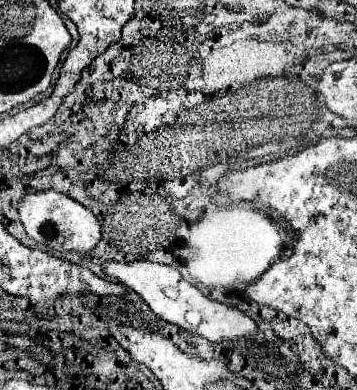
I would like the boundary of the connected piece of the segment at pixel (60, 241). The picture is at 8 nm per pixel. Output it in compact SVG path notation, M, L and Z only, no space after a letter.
M44 189L44 191L28 191L22 201L18 203L18 213L20 213L20 221L26 229L26 233L42 243L48 245L50 249L56 251L76 251L76 253L86 253L92 247L96 247L96 243L100 241L100 223L96 219L96 215L86 209L84 205L80 205L78 201L74 201L72 197L58 193L54 189Z

